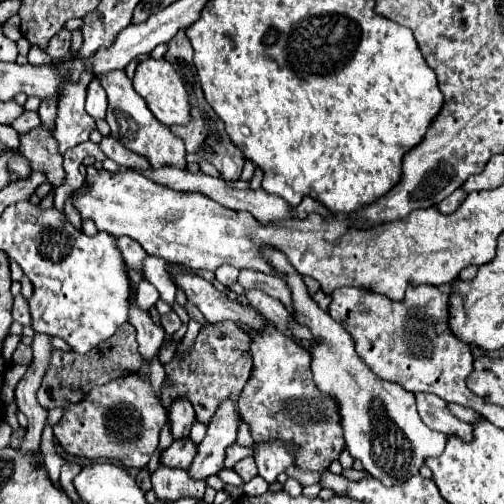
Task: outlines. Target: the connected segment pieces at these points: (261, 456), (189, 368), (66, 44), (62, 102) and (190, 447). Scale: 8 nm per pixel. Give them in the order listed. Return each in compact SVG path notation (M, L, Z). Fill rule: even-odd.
M267 441L255 445L255 463L259 467L259 475L267 481L273 483L279 473L283 473L285 467L293 465L293 455L281 445L279 441Z
M223 321L219 325L205 325L195 343L185 355L175 355L169 363L165 363L165 383L161 387L161 403L163 407L171 407L179 397L187 397L191 405L195 405L195 421L207 425L217 411L217 407L231 397L237 397L243 389L243 381L251 371L251 353L249 353L251 337L247 331L239 329L233 321Z
M61 29L47 45L47 53L51 55L51 59L57 59L57 57L63 57L71 47L71 31L67 29Z
M83 73L77 83L67 81L67 85L63 85L63 97L59 97L59 111L53 131L61 153L89 141L89 133L95 129L95 119L85 113L85 89L91 79L93 73Z
M179 439L161 453L159 463L173 469L187 469L195 457L195 451L197 447L191 443L191 439Z

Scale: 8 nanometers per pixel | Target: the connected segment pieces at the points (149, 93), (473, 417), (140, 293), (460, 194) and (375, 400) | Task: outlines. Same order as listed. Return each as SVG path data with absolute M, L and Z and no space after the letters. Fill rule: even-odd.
M151 57L143 59L137 65L137 71L135 71L135 77L133 77L133 87L145 99L151 113L163 125L173 125L173 123L183 125L183 123L191 121L191 107L189 107L189 95L185 91L185 85L179 79L177 71L171 67L171 63L167 63L165 59L151 59Z
M451 403L449 405L449 411L455 415L455 417L459 417L461 421L465 421L465 423L479 423L481 421L481 417L473 411L473 409L465 409L465 407L459 407L459 405L455 405L455 403Z
M141 279L141 283L139 283L139 287L137 287L137 305L141 307L141 309L145 309L145 311L149 311L153 305L155 305L155 301L159 299L159 293L157 293L157 289L149 283L149 281L145 281L145 279Z
M459 187L459 189L455 189L447 199L443 199L439 205L437 205L437 209L441 211L441 213L445 213L445 215L449 215L449 213L453 213L461 203L463 203L463 199L467 197L467 193Z
M265 249L265 257L277 271L283 271L287 275L285 281L293 293L295 319L307 325L311 333L319 339L319 343L311 345L311 369L321 393L329 395L339 405L341 423L345 429L345 443L351 457L359 459L363 467L387 487L403 483L407 481L407 477L417 475L427 457L437 457L443 453L447 435L429 429L419 419L413 393L403 391L401 385L393 385L375 377L375 373L367 369L367 365L355 353L355 343L351 341L349 333L341 329L341 325L333 321L327 311L319 309L319 305L307 293L307 287L301 281L299 273L295 273L281 251Z

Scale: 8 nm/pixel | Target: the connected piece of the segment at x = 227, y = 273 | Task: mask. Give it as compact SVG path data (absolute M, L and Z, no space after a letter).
M221 265L217 271L215 271L215 279L221 281L223 285L231 285L235 283L239 277L239 269L231 267L231 265Z

